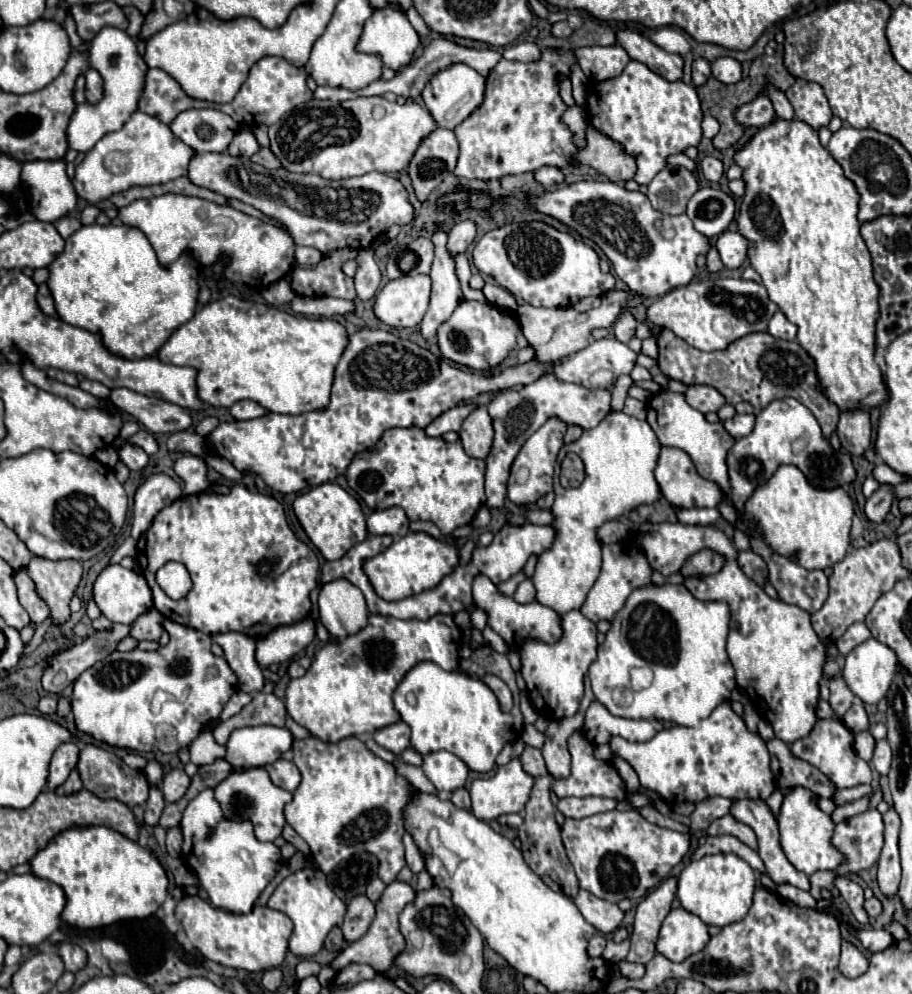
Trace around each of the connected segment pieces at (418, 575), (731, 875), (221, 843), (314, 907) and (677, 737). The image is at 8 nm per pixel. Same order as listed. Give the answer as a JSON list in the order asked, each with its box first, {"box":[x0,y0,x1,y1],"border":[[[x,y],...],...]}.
[{"box":[363,532,459,600],"border":[[[409,532],[407,536],[397,538],[381,554],[367,558],[363,562],[363,572],[367,574],[377,596],[381,596],[383,600],[403,600],[423,590],[435,588],[441,578],[457,566],[457,556],[459,550],[453,544],[445,540],[435,540],[423,532]]]},{"box":[677,854,755,928],"border":[[[713,854],[693,860],[685,866],[679,876],[677,898],[687,912],[699,916],[707,926],[723,928],[745,918],[747,910],[751,908],[755,886],[755,872],[745,860],[735,854]]]},{"box":[181,790,283,914],"border":[[[203,790],[189,802],[181,818],[183,860],[193,868],[211,902],[227,912],[247,914],[257,896],[273,880],[283,858],[273,842],[259,842],[249,822],[229,822],[223,818],[213,790]]]},{"box":[267,868,347,958],"border":[[[303,868],[299,872],[289,874],[287,878],[283,878],[283,882],[271,894],[267,906],[287,914],[293,920],[295,928],[293,928],[293,936],[289,940],[289,950],[301,958],[309,958],[323,948],[325,936],[329,934],[329,930],[333,926],[339,926],[343,922],[343,916],[347,910],[345,904],[329,888],[325,874],[321,874],[321,870],[317,870],[317,868]]]},{"box":[611,702,775,802],"border":[[[729,702],[719,704],[699,728],[671,726],[655,734],[649,742],[627,742],[623,738],[611,740],[613,754],[625,758],[639,776],[643,788],[653,790],[667,802],[701,802],[719,796],[736,799],[763,799],[775,790],[775,776],[771,772],[771,756],[761,736],[747,730]]]}]

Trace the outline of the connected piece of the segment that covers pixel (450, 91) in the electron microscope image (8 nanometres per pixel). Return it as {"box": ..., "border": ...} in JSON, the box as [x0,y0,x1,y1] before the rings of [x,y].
{"box":[421,64,485,130],"border":[[[453,64],[449,70],[437,72],[431,78],[431,82],[425,86],[421,96],[423,96],[425,104],[427,104],[427,110],[431,112],[433,120],[437,122],[437,126],[453,130],[471,112],[475,112],[479,108],[479,104],[483,102],[483,92],[485,92],[485,78],[477,70],[473,70],[473,68],[465,66],[465,64]]]}

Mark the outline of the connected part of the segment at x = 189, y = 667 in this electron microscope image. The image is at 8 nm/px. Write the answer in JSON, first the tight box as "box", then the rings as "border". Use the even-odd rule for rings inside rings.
{"box":[71,618,237,752],"border":[[[167,618],[163,620],[163,626],[165,626],[165,630],[167,630],[169,636],[171,636],[171,640],[169,640],[167,646],[161,646],[161,648],[155,650],[155,652],[143,652],[143,650],[113,652],[113,654],[109,654],[107,658],[103,658],[103,660],[99,660],[97,664],[93,664],[89,670],[85,670],[85,672],[75,680],[75,684],[73,684],[73,694],[71,694],[71,710],[73,710],[75,726],[77,726],[79,732],[89,734],[89,736],[93,736],[95,740],[101,740],[101,742],[105,742],[105,744],[109,744],[109,746],[129,748],[129,750],[137,750],[137,752],[155,752],[155,750],[161,750],[161,752],[179,752],[181,748],[189,746],[189,744],[199,736],[199,732],[203,730],[203,726],[205,726],[211,718],[217,718],[217,716],[221,714],[223,706],[227,704],[227,700],[231,698],[231,694],[233,694],[235,688],[237,688],[237,676],[235,676],[235,672],[229,668],[229,664],[227,664],[225,658],[219,658],[219,656],[215,656],[215,654],[211,652],[211,636],[209,636],[209,634],[199,632],[199,630],[193,630],[193,628],[187,628],[187,626],[181,626],[181,624],[171,622],[171,620],[167,620]],[[157,690],[169,692],[169,694],[173,694],[173,696],[183,696],[183,700],[181,700],[181,702],[175,702],[175,704],[165,704],[159,714],[153,714],[153,712],[151,712],[151,700],[153,700],[153,696],[155,696]]]}

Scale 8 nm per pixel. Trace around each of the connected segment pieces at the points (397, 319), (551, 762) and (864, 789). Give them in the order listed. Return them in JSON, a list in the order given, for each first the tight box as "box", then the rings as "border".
[{"box":[375,276,431,328],"border":[[[405,276],[389,280],[375,296],[375,316],[391,328],[419,326],[429,306],[431,278],[429,276]]]},{"box":[543,676,595,778],"border":[[[588,676],[584,678],[584,695],[578,712],[571,718],[561,718],[561,720],[551,720],[549,728],[545,732],[545,746],[543,746],[543,758],[549,774],[553,778],[567,778],[569,768],[571,768],[571,758],[567,750],[567,738],[581,730],[584,724],[584,715],[591,702],[595,700],[591,683]]]},{"box":[833,786,871,806],"border":[[[853,786],[853,788],[843,788],[843,790],[837,790],[833,794],[833,802],[835,806],[843,806],[843,804],[849,804],[853,800],[859,800],[861,796],[869,794],[871,792],[871,786]]]}]

